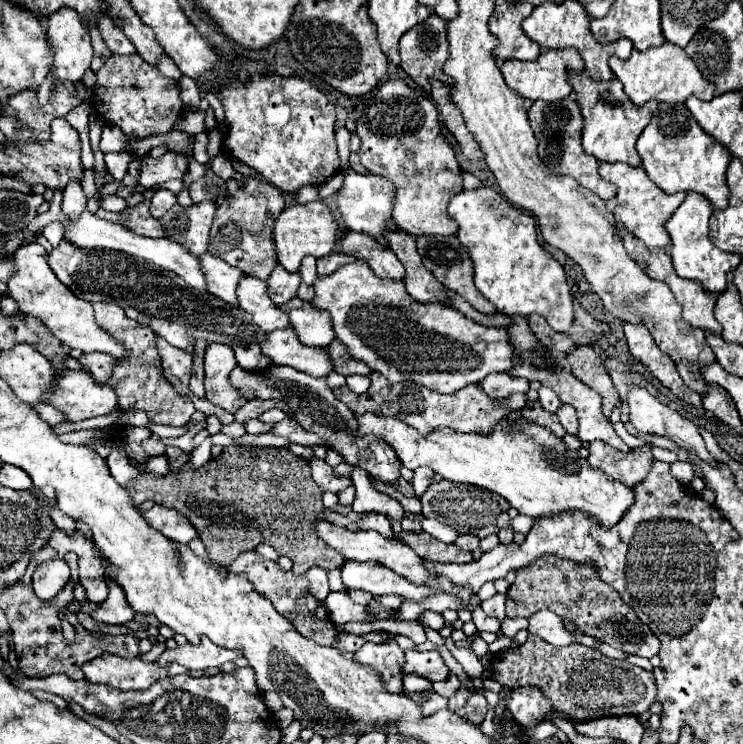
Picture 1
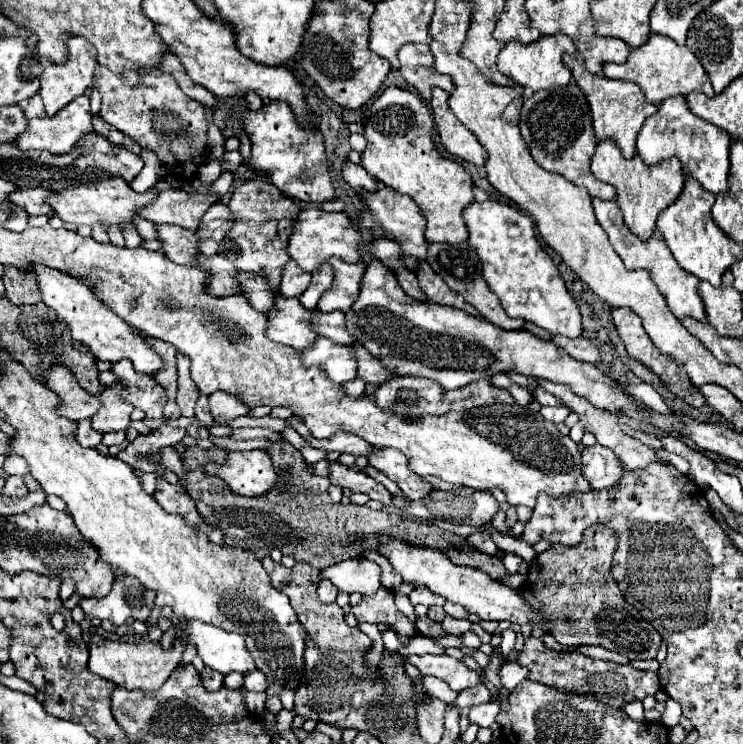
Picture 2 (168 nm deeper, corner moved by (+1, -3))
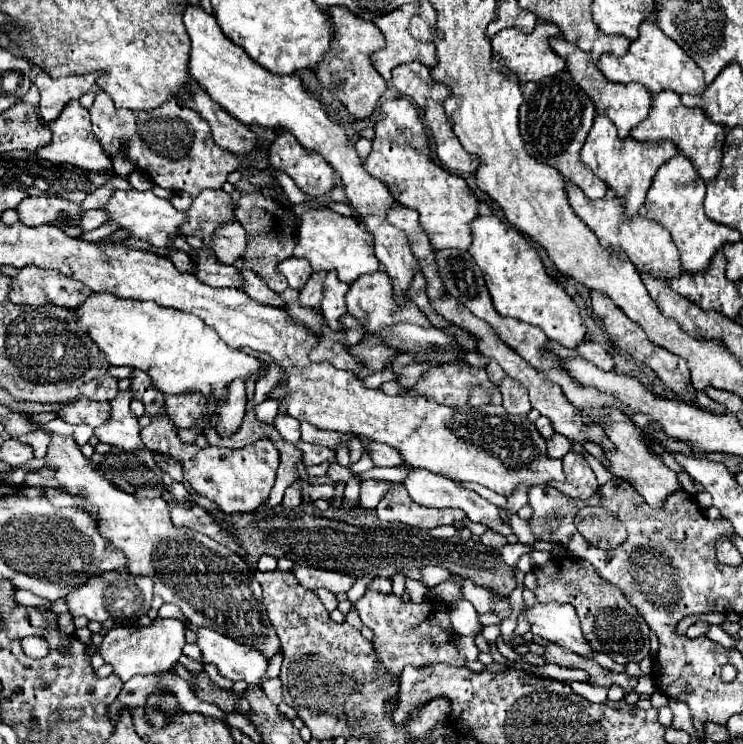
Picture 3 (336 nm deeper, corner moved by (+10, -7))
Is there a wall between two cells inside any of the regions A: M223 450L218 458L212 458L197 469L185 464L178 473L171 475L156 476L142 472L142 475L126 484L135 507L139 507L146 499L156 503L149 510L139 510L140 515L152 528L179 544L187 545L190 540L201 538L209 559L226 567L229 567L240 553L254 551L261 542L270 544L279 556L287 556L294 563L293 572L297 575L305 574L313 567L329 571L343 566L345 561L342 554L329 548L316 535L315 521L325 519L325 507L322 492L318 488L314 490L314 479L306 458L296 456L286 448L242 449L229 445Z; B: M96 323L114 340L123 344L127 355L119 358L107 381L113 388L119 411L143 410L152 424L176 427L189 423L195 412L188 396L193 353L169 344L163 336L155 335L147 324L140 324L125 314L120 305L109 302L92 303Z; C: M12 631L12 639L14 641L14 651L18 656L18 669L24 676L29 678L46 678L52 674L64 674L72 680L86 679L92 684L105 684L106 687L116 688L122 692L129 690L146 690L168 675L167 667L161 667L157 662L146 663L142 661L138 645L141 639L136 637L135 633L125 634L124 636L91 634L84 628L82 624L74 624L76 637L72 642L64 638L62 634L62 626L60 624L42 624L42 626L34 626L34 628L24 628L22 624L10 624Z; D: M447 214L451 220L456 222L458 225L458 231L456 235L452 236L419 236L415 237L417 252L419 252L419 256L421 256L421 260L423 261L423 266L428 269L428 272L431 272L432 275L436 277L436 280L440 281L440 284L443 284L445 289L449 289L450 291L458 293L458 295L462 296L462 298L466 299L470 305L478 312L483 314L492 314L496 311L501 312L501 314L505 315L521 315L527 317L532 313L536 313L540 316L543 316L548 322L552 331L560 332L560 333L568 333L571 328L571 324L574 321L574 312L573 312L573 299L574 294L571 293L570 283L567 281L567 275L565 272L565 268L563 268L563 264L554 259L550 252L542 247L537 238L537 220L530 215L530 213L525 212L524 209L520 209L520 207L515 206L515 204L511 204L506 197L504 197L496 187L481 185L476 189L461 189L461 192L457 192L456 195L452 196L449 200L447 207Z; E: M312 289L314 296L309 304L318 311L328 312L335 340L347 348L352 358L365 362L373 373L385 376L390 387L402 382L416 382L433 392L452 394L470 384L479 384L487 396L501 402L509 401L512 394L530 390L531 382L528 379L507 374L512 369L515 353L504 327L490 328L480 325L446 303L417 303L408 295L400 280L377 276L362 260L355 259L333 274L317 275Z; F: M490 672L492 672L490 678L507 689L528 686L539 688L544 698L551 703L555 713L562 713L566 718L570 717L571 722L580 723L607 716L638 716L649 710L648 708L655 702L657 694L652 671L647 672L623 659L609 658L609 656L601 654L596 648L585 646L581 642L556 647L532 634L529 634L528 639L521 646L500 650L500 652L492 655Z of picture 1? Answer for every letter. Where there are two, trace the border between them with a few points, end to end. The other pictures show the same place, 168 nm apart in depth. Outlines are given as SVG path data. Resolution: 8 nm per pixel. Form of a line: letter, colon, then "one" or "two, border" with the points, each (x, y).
A: two, border (156, 504), (159, 503), (179, 511), (188, 520), (197, 536)
B: two, border (155, 335), (155, 348), (163, 375), (181, 395), (186, 396)
C: two, border (140, 657), (128, 658), (113, 653), (102, 653), (81, 667), (85, 678)
D: two, border (456, 235), (469, 255), (473, 284), (496, 310)
E: two, border (506, 373), (492, 372), (486, 375), (479, 383)
F: one

